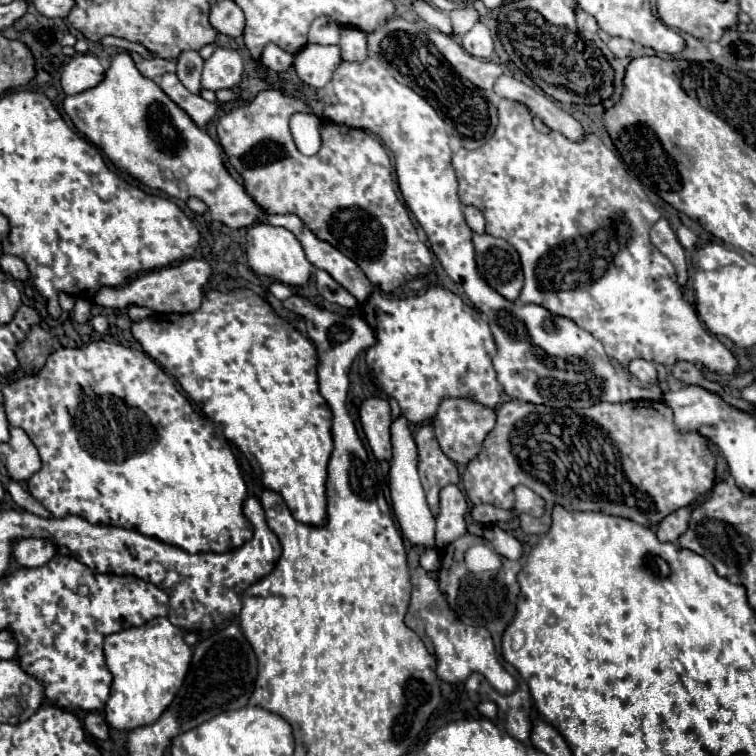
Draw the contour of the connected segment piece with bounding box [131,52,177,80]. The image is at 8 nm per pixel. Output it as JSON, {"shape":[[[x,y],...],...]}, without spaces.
{"shape":[[[131,52],[139,72],[151,80],[159,80],[163,74],[167,72],[175,72],[177,70],[177,62],[175,60],[161,60],[161,58],[153,58],[153,60],[145,60],[139,54]]]}

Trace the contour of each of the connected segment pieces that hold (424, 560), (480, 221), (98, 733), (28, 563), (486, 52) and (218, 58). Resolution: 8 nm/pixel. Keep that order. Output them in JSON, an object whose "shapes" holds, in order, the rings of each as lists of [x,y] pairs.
{"shapes":[[[[425,550],[425,554],[421,556],[421,566],[423,566],[427,572],[437,572],[437,568],[439,568],[437,550]]],[[[465,206],[463,212],[465,212],[465,220],[467,220],[469,228],[477,234],[485,234],[485,218],[483,218],[481,210],[475,206]]],[[[89,712],[89,714],[85,716],[85,730],[87,730],[91,736],[99,738],[99,740],[107,740],[107,738],[109,738],[109,726],[107,726],[105,718],[103,718],[99,712]]],[[[21,538],[13,542],[13,556],[25,568],[39,568],[55,554],[55,544],[43,538]]],[[[477,22],[467,34],[463,34],[461,46],[477,58],[489,58],[493,54],[493,38],[491,38],[489,28]]],[[[217,48],[209,60],[205,60],[201,86],[205,90],[223,90],[237,86],[243,74],[243,60],[235,50]]]]}

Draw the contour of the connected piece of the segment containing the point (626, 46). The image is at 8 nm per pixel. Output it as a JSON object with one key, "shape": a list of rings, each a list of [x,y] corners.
{"shape":[[[611,38],[609,40],[609,50],[615,54],[615,56],[619,56],[619,58],[627,58],[629,54],[631,54],[631,42],[629,40],[625,40],[625,38]]]}

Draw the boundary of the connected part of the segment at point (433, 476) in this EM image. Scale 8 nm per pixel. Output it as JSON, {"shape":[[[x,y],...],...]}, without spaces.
{"shape":[[[431,424],[419,426],[415,440],[419,446],[419,456],[421,456],[421,482],[427,492],[429,508],[431,508],[433,516],[437,516],[439,488],[433,488],[433,484],[459,484],[459,472],[457,472],[457,466],[453,464],[453,460],[449,460],[441,452],[441,446],[437,444]]]}

